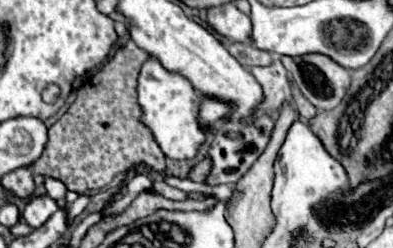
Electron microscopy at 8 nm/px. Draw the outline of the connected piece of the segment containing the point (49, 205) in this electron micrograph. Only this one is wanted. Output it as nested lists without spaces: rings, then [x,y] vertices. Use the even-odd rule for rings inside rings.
[[[41,195],[41,197],[35,197],[27,203],[25,211],[23,211],[23,219],[27,221],[29,227],[37,229],[41,227],[53,213],[57,211],[57,203],[53,199],[49,199],[47,195]]]

